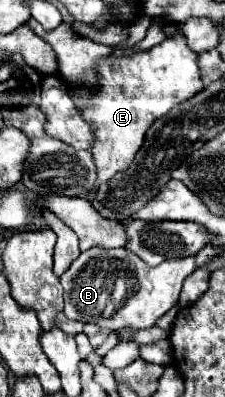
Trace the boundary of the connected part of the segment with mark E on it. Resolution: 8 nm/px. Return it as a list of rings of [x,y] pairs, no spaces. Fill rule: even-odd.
[[[181,35],[165,39],[151,47],[151,51],[137,53],[129,59],[105,57],[99,61],[99,97],[79,107],[83,117],[95,125],[93,157],[97,165],[95,187],[108,181],[119,171],[127,168],[143,145],[145,131],[155,119],[171,111],[177,103],[193,97],[203,89],[197,53],[193,53]]]

